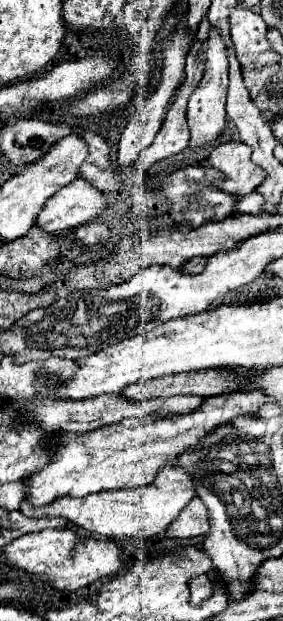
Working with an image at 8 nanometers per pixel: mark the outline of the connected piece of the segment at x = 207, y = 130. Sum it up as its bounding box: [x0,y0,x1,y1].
[188,27,228,147]

